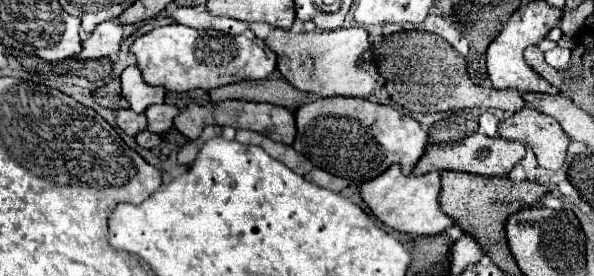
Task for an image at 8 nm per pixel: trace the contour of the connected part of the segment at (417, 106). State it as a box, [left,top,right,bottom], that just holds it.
[373,31,525,113]

